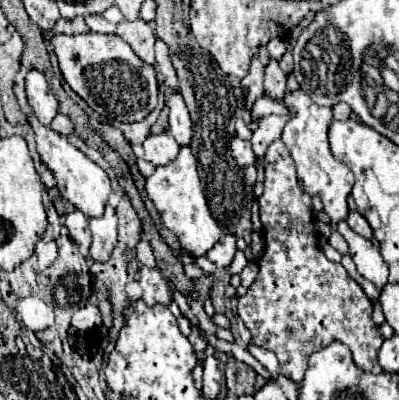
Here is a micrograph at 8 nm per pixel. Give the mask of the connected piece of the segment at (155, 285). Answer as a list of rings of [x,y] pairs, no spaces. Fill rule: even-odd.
[[[140,265],[138,281],[140,281],[140,287],[144,289],[142,299],[144,299],[146,305],[156,305],[156,303],[168,305],[172,301],[172,293],[168,289],[168,281],[160,273],[160,269],[148,269],[148,267]]]

